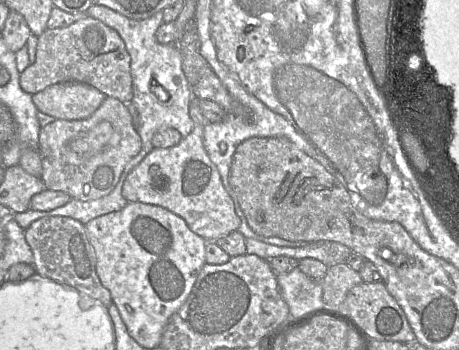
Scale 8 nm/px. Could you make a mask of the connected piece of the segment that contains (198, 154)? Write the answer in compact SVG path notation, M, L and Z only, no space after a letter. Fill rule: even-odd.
M195 98L190 103L189 114L194 123L192 132L173 147L153 148L127 175L122 196L128 202L161 206L181 217L195 234L206 241L215 241L238 231L241 222L220 173L205 150L203 128L208 122Z

